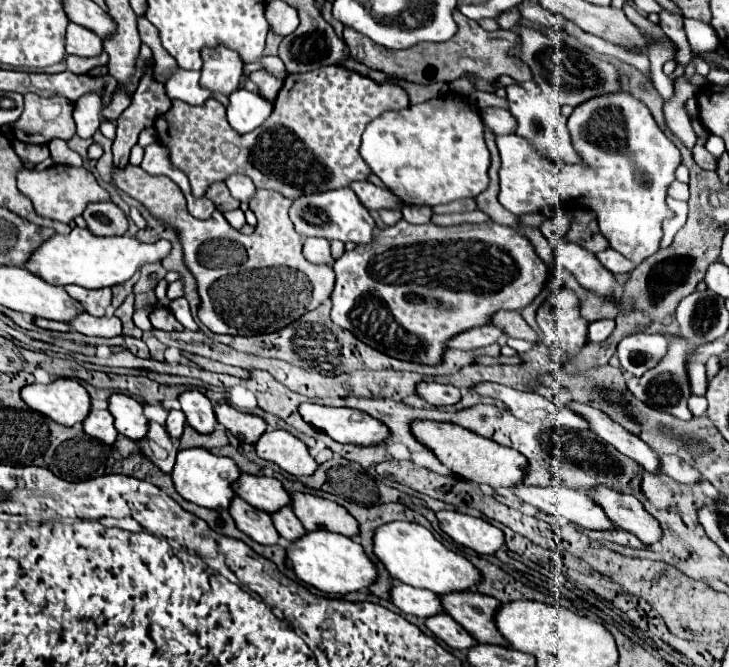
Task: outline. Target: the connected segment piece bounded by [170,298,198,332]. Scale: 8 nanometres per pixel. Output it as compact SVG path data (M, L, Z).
M178 298L178 300L172 300L170 302L170 310L172 314L182 322L182 326L186 330L198 330L198 324L192 320L192 314L190 314L190 306L188 306L188 300L186 298Z

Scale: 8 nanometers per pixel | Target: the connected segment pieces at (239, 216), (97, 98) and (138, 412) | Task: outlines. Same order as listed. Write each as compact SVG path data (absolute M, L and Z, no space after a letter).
M238 208L238 210L230 210L230 212L224 212L224 218L228 220L228 224L232 226L232 228L242 228L244 224L246 224L246 220L244 220L244 212Z
M84 94L74 102L74 124L76 124L76 134L80 138L92 138L92 134L100 126L100 112L104 108L102 96L100 94Z
M112 394L108 410L116 418L116 430L122 436L138 442L148 432L148 420L144 416L144 408L136 398L128 394Z

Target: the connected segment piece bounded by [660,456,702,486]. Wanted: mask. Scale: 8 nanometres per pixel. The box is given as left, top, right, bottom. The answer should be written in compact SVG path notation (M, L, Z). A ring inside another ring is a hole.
M664 456L664 458L660 458L662 460L662 470L664 470L664 474L668 474L668 476L672 476L674 480L678 480L678 482L682 482L682 484L698 484L700 480L702 480L702 476L700 476L700 472L696 470L696 468L692 468L690 464L686 464L686 462L682 462L680 458L676 458L676 456Z

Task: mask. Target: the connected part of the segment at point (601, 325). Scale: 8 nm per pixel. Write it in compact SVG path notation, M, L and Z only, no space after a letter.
M598 320L592 322L588 328L588 340L592 342L604 342L614 330L614 320Z

